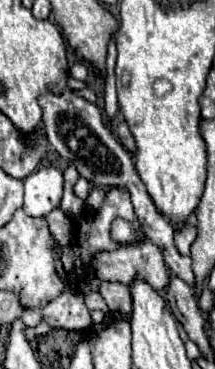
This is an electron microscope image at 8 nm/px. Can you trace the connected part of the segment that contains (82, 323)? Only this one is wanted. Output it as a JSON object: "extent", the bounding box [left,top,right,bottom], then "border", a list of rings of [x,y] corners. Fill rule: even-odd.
{"extent":[22,290,92,330],"border":[[[78,290],[76,292],[64,292],[62,296],[58,296],[54,302],[50,302],[42,310],[38,310],[38,308],[26,308],[24,314],[22,314],[22,322],[26,326],[36,326],[42,320],[48,322],[52,328],[64,328],[64,330],[88,330],[88,328],[92,328],[90,310],[84,304],[84,294],[80,294]]]}

